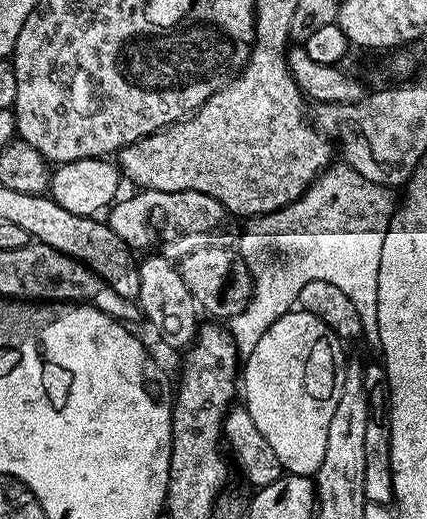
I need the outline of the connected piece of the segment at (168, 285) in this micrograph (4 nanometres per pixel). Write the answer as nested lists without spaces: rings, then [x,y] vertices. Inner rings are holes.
[[[159,253],[145,255],[139,261],[140,292],[137,296],[139,309],[144,318],[148,318],[153,328],[160,334],[164,343],[172,348],[187,349],[198,334],[200,311],[177,265]]]

